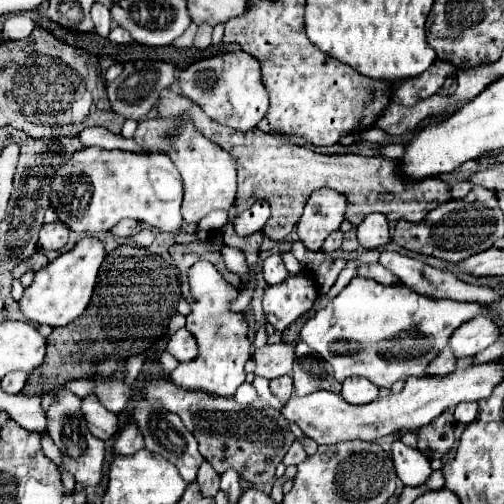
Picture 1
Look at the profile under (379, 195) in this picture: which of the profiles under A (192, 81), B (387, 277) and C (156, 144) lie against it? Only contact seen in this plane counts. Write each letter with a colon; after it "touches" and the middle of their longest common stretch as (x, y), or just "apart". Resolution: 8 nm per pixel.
A: touches (214, 118)
B: apart
C: touches (212, 141)

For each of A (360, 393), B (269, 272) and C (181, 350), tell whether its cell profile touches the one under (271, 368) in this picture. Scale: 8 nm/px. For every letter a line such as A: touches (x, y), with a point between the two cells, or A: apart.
A: apart
B: apart
C: apart

